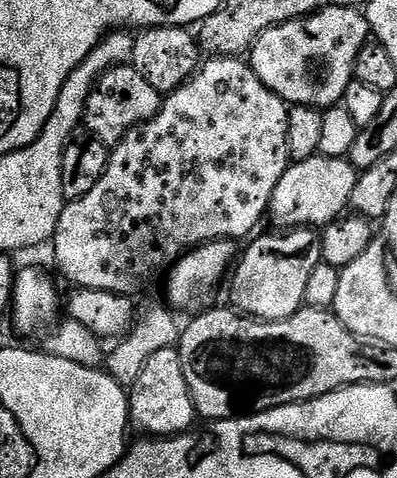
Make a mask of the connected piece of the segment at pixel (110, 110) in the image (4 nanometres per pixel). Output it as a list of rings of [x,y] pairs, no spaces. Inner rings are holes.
[[[132,64],[120,65],[104,73],[91,91],[85,108],[84,128],[88,136],[99,139],[104,145],[110,147],[118,145],[127,135],[127,131],[131,131],[137,125],[147,123],[160,111],[162,100],[163,94],[155,91],[155,87],[151,87],[151,83],[147,83],[147,79],[143,79],[143,75],[139,75],[139,71],[135,71]]]

